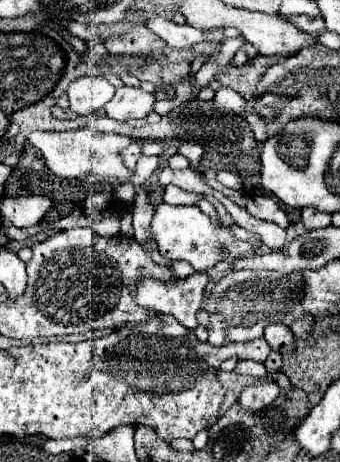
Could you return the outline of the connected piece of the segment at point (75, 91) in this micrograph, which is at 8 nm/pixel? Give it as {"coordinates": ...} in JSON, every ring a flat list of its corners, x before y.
{"coordinates":[[78,77,66,89,70,109,78,115,94,115,112,99,116,87,104,77]]}

